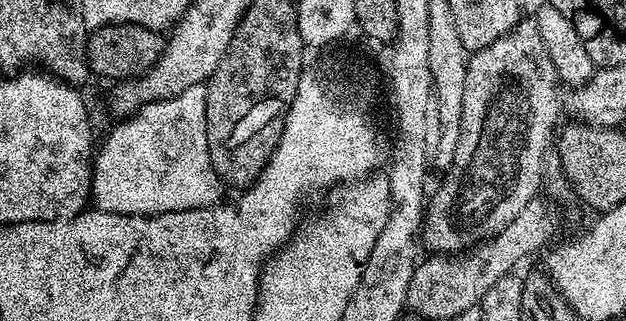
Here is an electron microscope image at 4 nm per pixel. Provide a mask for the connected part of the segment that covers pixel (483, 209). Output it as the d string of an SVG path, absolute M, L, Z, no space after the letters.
M524 17L517 23L513 31L507 31L502 37L492 40L489 47L483 47L480 51L471 52L466 69L466 93L462 97L462 133L458 137L458 147L454 149L454 161L443 172L440 188L436 192L431 192L426 203L426 210L423 215L422 243L429 248L432 253L463 253L476 246L477 243L484 242L497 235L506 225L510 225L522 213L522 209L531 199L537 198L540 182L544 179L544 163L540 158L544 155L544 150L549 150L554 139L554 132L557 130L560 119L560 95L556 92L558 86L558 76L554 69L554 61L550 61L550 53L546 53L546 45L542 45L542 37L538 37L538 25L535 18Z

